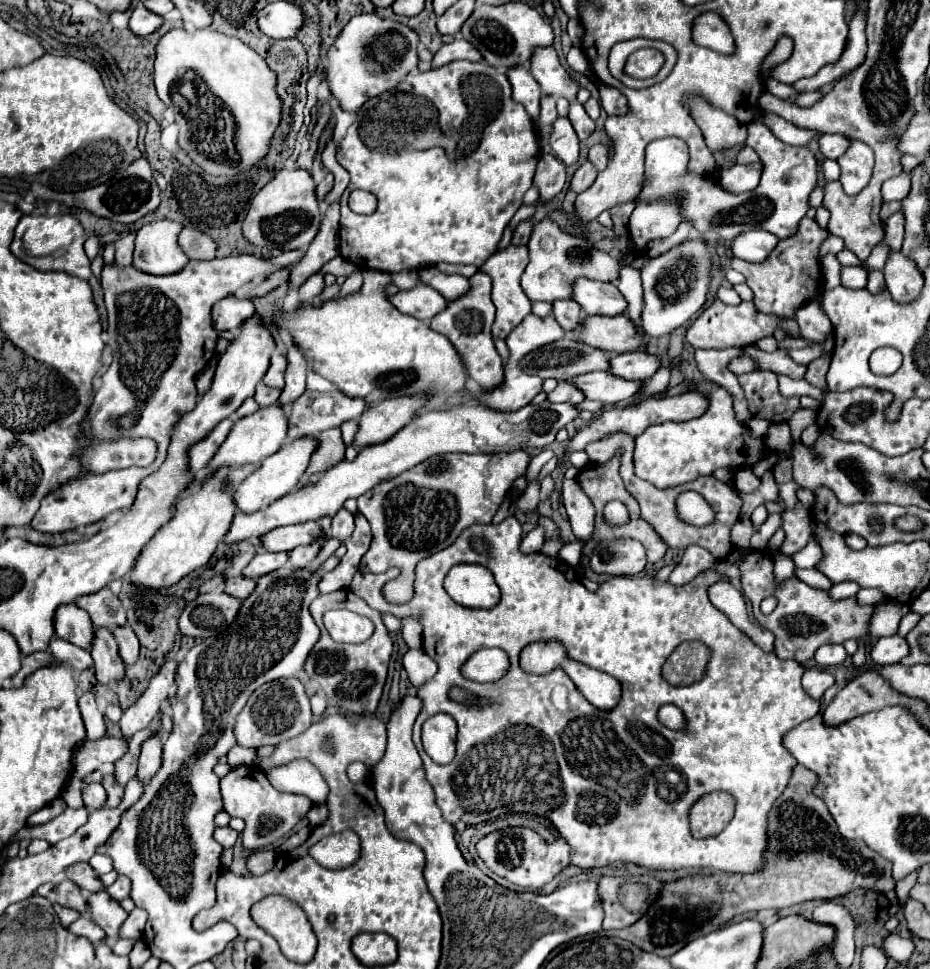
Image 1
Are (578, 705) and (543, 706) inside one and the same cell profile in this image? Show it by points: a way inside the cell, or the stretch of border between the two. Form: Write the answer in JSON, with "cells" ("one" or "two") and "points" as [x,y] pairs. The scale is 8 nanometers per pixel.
{"cells":"one","points":[[573,713],[559,715]]}

